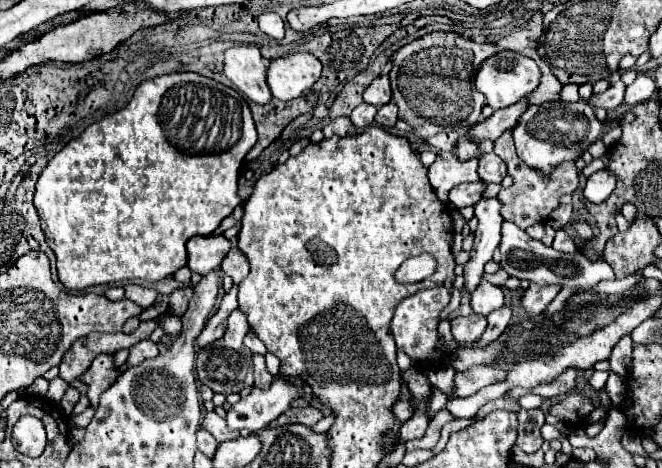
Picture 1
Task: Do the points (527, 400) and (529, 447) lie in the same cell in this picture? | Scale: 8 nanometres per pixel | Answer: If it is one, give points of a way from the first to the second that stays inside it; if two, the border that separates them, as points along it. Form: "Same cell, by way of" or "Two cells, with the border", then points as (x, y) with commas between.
Two cells, with the border (522, 408), (527, 410), (544, 408)

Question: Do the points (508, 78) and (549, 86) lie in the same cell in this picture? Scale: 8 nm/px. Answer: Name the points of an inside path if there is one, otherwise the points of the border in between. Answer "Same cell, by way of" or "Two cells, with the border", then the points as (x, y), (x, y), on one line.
Two cells, with the border (527, 56), (536, 61), (542, 72), (538, 88), (527, 98)

